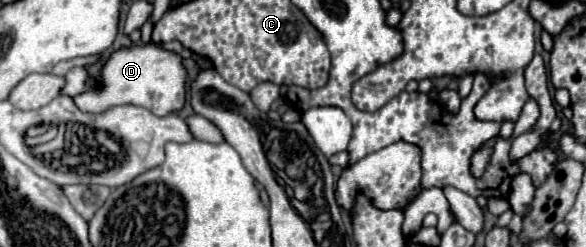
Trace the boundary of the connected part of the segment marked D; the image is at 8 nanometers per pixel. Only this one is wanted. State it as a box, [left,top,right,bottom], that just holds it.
[73,44,187,116]

